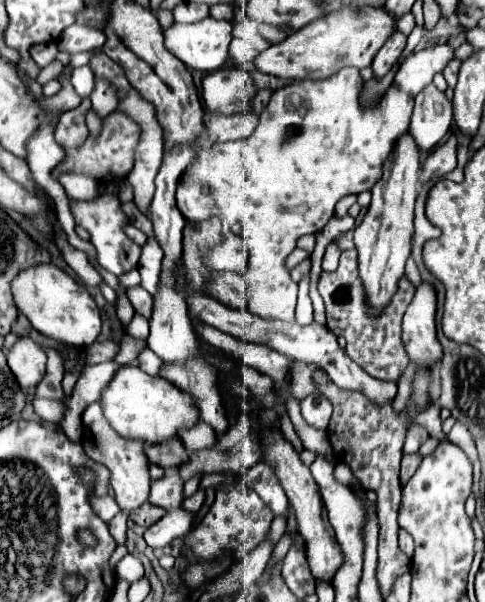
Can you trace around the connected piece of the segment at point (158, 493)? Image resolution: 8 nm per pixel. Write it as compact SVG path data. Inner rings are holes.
M178 472L166 474L164 478L152 482L150 502L154 506L160 506L164 510L174 510L182 506L182 500L184 500L184 480L180 478Z

